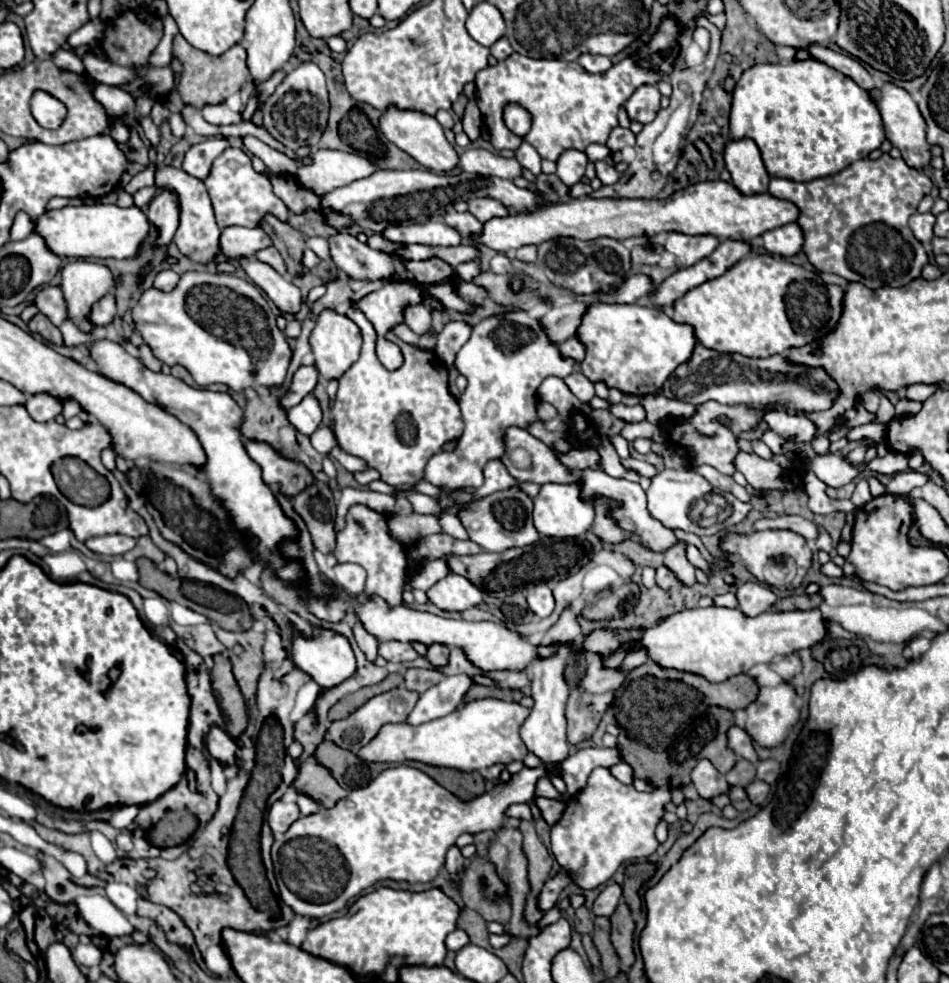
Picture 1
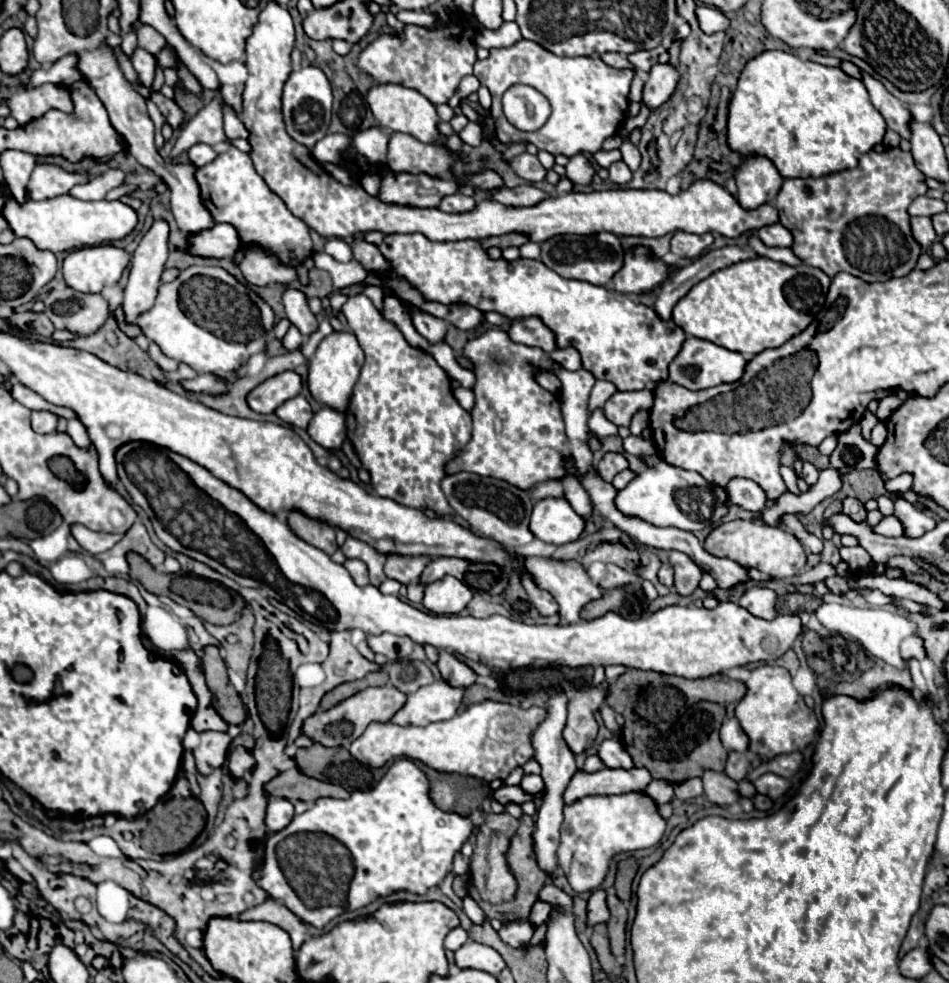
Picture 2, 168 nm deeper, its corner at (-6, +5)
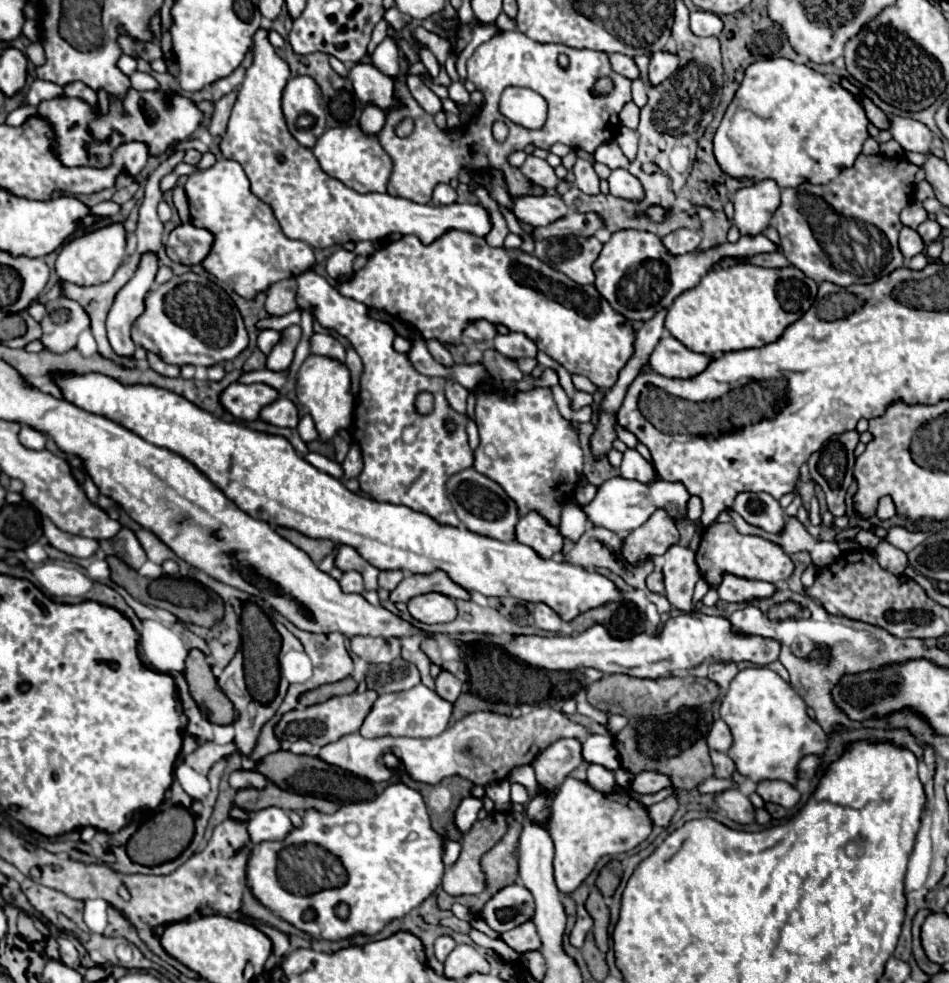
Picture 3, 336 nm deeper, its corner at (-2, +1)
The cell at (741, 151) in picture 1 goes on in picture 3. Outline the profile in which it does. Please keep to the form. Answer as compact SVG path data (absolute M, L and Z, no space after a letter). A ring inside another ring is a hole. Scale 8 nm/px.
M758 180L736 190L732 202L740 234L762 234L778 208L780 186L774 180Z

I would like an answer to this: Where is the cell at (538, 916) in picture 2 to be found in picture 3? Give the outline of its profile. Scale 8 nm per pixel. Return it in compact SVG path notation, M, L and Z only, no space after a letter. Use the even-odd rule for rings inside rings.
M528 920L520 926L516 926L514 930L508 930L506 934L500 934L500 938L514 948L518 954L524 950L540 950L540 942L538 942L538 934L534 930L534 924Z

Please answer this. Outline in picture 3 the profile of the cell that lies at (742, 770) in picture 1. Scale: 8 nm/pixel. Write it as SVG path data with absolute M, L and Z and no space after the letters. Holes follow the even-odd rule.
M712 750L712 752L710 752L710 756L712 756L714 770L716 770L716 772L714 772L714 776L716 776L716 778L730 778L730 776L734 774L734 770L736 770L736 764L732 762L732 758L730 758L728 754Z

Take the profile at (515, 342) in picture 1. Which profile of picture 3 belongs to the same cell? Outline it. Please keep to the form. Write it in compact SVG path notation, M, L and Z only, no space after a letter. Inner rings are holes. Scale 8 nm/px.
M478 386L474 420L480 432L480 444L474 452L472 468L488 476L490 480L498 482L506 490L506 494L516 502L520 514L528 514L530 510L536 510L548 522L554 522L554 526L558 526L562 502L572 498L578 478L582 474L582 448L578 444L578 434L570 428L570 422L560 416L551 390L538 387L528 392L504 394L496 386L494 388Z

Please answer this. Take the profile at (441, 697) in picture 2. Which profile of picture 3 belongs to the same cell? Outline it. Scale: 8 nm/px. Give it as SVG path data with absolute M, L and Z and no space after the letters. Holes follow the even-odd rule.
M418 684L404 692L394 694L382 694L378 702L374 704L374 710L366 716L366 722L362 724L360 734L364 738L378 738L378 736L410 736L410 738L428 738L438 736L446 730L448 720L452 714L452 704L444 698L440 698L434 690L426 688L424 684Z

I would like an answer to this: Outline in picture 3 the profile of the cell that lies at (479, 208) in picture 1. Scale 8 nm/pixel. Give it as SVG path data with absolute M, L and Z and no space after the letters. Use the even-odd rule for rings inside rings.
M542 194L542 196L514 196L512 212L522 224L546 226L558 218L564 218L568 214L568 208L560 196Z

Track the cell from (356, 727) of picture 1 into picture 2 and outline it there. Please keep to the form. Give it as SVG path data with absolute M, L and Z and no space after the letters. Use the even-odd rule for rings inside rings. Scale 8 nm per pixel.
M390 684L380 688L366 688L338 702L338 706L332 706L330 710L318 710L312 716L308 716L302 724L302 734L314 742L320 742L322 746L348 748L350 742L356 740L370 722L388 722L404 706L404 702L406 702L406 694Z

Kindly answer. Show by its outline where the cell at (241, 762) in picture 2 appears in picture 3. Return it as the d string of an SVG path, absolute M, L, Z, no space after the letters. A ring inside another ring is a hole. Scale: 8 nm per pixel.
M234 770L232 774L230 774L230 786L232 788L236 788L236 790L240 790L240 788L250 788L250 786L254 786L254 788L262 788L262 786L266 786L266 778L258 772L254 772L254 770Z

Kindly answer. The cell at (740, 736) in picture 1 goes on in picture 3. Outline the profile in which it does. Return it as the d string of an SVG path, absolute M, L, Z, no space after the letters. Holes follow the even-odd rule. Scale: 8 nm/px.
M716 720L712 724L712 730L708 734L708 746L710 750L718 750L718 752L728 752L732 746L732 732L726 726L726 722Z

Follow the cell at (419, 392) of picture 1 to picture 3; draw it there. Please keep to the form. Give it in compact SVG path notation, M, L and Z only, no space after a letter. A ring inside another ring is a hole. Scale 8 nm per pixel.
M306 270L300 276L296 276L298 282L298 292L296 292L296 302L300 308L310 308L314 306L314 316L324 328L336 330L338 334L346 336L348 342L356 348L356 352L362 358L364 370L360 376L360 392L356 398L356 408L354 408L354 420L352 420L352 438L360 446L362 460L364 460L364 470L358 476L360 490L368 494L370 498L378 502L392 502L392 504L404 504L416 512L432 516L436 522L448 524L448 526L458 526L460 520L446 498L446 480L472 466L472 450L468 446L468 436L466 436L466 416L458 414L452 410L444 398L444 378L426 378L424 374L416 372L412 362L408 360L406 354L400 354L394 350L392 342L396 338L394 328L388 322L374 320L370 316L370 310L362 302L354 302L352 298L340 296L334 286L330 286L322 276L318 276L314 270ZM420 392L430 392L434 396L434 410L430 414L420 414L416 410L416 396ZM452 420L454 428L450 430L446 422Z

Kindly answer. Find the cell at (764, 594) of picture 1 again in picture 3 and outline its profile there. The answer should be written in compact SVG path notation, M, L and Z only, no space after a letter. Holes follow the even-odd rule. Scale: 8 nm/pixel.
M748 604L740 610L736 610L734 614L730 614L730 622L732 622L734 630L742 630L744 634L758 634L758 636L778 638L776 630L774 630L774 624L768 620L768 616L752 604Z

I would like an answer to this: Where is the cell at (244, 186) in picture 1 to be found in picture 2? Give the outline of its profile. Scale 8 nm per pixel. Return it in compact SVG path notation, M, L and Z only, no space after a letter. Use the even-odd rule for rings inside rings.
M232 146L214 162L196 168L196 182L200 184L204 206L210 210L214 222L228 222L238 230L242 246L238 254L234 254L234 264L242 262L246 248L266 250L280 262L294 268L314 254L308 226L300 218L292 216L286 204L266 186L260 176L256 176L252 160L246 152Z

